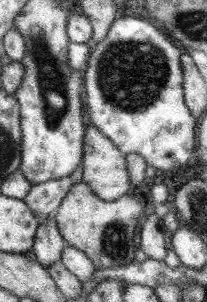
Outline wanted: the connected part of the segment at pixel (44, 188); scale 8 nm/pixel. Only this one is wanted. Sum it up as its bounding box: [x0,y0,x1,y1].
[27,175,72,223]

